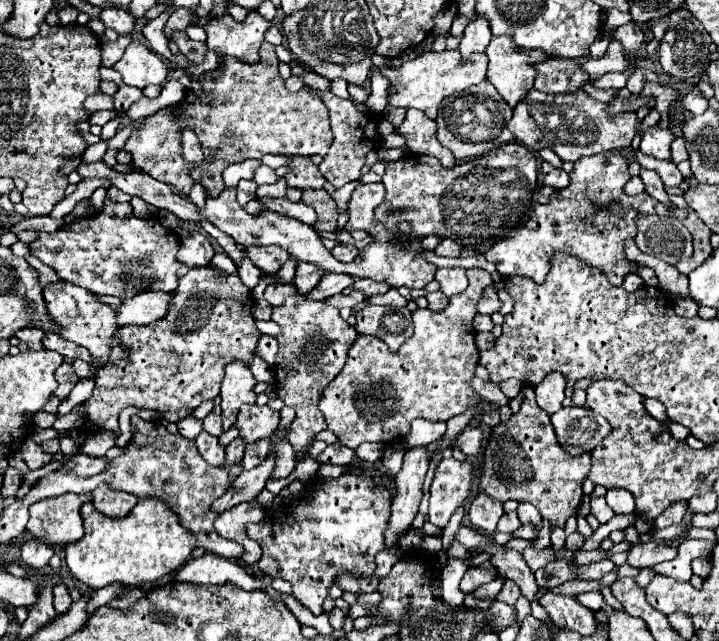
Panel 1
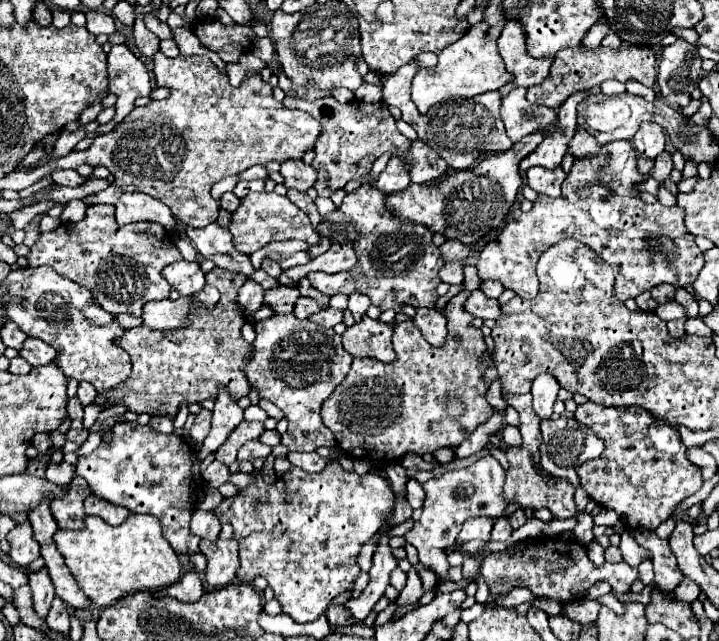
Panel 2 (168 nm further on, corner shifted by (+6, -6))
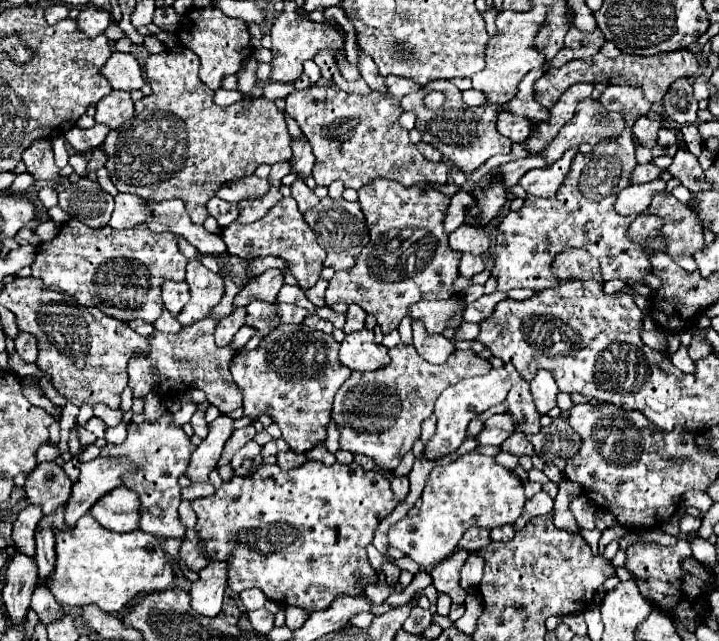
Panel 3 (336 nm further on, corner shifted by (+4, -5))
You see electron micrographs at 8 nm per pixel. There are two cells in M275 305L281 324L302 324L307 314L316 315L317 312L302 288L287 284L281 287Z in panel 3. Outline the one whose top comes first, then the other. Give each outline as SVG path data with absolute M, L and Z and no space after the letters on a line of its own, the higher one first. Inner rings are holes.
M287 284L282 286L278 293L277 302L297 305L300 308L304 308L309 315L316 315L317 312L316 306L307 299L302 288L298 288L297 286Z
M280 302L275 305L281 324L302 324L307 315L307 311L297 305Z

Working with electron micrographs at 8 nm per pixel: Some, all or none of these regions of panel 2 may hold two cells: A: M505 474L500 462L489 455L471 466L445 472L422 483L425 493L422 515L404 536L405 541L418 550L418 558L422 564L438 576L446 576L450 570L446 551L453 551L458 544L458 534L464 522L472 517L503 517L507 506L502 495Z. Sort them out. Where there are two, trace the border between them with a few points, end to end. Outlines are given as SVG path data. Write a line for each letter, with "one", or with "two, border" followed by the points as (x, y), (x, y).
A: one

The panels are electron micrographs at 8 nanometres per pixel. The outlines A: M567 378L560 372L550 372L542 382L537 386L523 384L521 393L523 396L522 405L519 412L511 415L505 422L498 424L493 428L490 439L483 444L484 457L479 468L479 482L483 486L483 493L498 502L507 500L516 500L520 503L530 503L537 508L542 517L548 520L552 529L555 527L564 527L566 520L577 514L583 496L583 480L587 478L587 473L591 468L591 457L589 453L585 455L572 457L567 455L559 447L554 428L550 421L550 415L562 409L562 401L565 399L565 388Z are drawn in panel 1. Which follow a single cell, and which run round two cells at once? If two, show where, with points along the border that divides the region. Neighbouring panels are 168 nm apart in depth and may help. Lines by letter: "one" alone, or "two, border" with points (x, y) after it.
A: two, border (535, 386), (535, 403), (549, 415)

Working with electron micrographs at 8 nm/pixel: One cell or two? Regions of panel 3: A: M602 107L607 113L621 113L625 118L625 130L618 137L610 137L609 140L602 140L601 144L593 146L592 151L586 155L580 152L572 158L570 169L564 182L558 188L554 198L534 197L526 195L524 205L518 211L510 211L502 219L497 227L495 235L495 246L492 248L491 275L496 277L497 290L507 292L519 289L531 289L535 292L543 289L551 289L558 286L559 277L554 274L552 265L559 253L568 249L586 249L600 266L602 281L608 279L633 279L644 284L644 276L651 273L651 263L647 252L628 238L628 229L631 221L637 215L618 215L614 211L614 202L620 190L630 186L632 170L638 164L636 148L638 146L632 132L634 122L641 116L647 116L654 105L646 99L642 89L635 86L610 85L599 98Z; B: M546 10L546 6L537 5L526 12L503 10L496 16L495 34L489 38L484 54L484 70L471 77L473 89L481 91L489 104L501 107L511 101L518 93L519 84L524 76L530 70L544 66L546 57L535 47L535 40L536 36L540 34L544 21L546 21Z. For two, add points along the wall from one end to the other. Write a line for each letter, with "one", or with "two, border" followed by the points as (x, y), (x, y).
A: one
B: one

